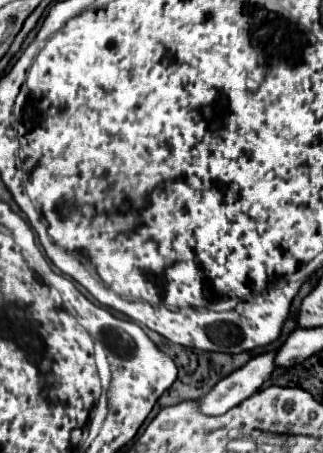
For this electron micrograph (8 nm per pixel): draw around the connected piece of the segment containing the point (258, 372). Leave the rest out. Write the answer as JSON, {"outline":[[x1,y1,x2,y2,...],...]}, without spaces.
{"outline":[[274,352,254,356,248,364,222,378,208,394,196,400,200,412,206,416,220,416,226,410,238,406,238,402,258,392,258,388,272,374,272,370,274,370]]}

